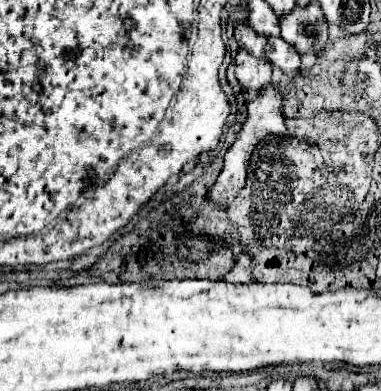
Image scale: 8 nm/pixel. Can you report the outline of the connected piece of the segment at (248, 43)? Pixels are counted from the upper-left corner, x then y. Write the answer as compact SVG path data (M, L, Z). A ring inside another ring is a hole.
M238 24L236 30L234 30L234 38L236 38L238 46L244 48L246 52L250 52L252 56L258 56L258 58L264 56L264 48L266 48L266 42L268 42L268 40L266 40L264 36L256 34L250 26Z

